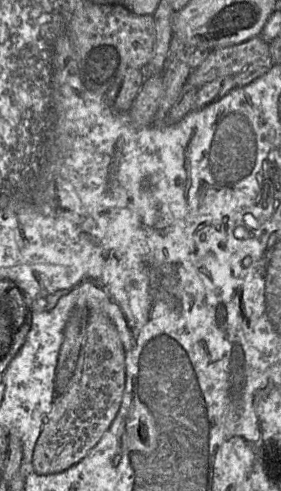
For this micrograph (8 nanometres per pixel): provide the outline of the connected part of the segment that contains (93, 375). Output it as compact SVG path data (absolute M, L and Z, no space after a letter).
M91 311L78 361L64 390L56 394L36 442L31 470L40 475L65 471L82 461L108 431L120 409L126 383L126 353L116 325L101 311Z

